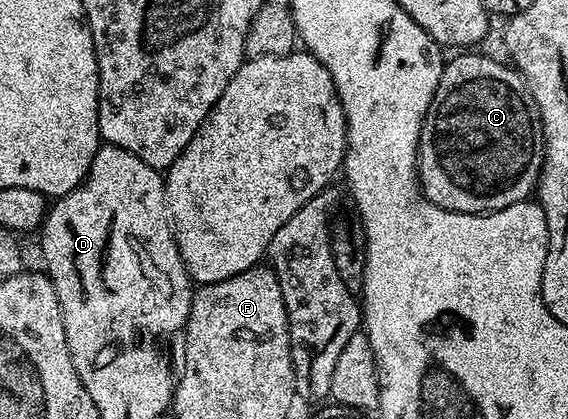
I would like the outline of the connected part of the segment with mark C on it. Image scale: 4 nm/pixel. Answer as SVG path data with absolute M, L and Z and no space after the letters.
M460 52L457 58L449 57L444 64L442 80L438 80L438 88L434 92L434 100L426 112L426 120L422 124L420 133L420 156L418 159L418 173L420 186L424 195L438 208L451 210L454 214L490 214L494 210L505 210L510 204L518 204L533 197L540 180L540 170L544 167L544 129L538 122L538 111L532 105L532 98L528 95L528 86L524 77L508 62L490 60L479 52Z

